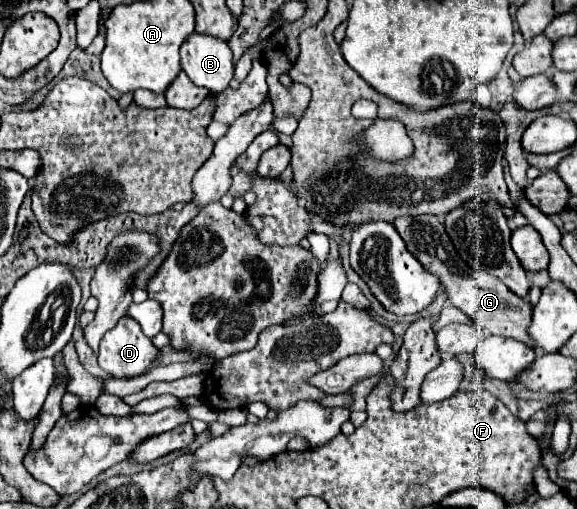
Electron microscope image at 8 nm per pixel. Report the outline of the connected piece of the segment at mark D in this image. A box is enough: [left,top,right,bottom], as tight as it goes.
[100,316,158,378]

